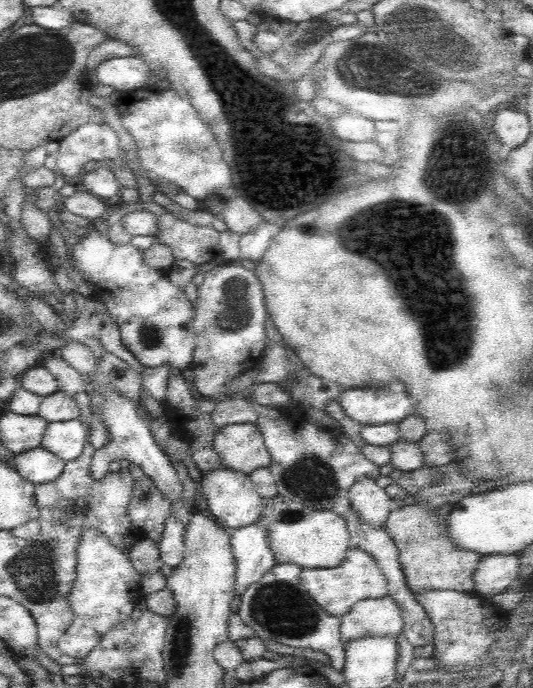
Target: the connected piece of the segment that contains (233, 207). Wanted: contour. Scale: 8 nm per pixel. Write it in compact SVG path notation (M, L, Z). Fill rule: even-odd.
M238 196L225 201L220 216L227 224L228 229L241 235L252 232L266 223L248 201Z

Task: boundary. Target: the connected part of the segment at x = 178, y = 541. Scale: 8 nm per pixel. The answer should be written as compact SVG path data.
M176 508L172 511L172 515L166 522L162 538L158 540L158 550L160 558L166 570L174 569L182 559L185 552L185 530L175 517Z

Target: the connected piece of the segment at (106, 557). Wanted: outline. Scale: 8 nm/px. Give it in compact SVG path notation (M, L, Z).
M88 530L76 550L76 578L68 601L74 618L57 647L74 659L88 656L90 650L107 636L116 624L126 622L135 607L143 602L142 575L133 567L128 554L124 554L99 532Z

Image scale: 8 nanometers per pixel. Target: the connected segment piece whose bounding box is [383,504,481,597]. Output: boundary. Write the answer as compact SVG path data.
M404 504L390 514L383 525L385 531L392 537L399 550L399 561L406 575L407 585L416 597L422 590L455 590L456 592L474 593L473 572L481 556L477 552L458 548L447 533L448 518L436 514L436 510L424 510L419 506Z

